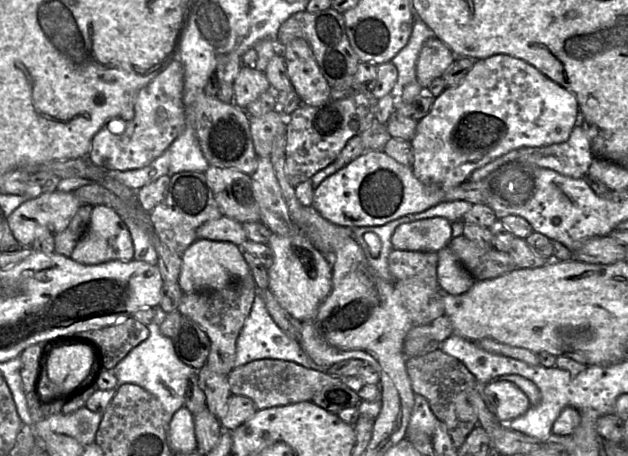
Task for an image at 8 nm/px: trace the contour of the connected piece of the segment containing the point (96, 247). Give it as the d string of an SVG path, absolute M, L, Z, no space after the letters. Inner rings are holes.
M93 206L88 228L70 258L84 265L133 260L133 240L120 215L109 206Z

